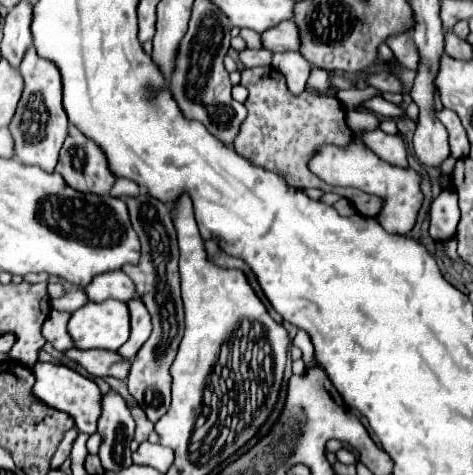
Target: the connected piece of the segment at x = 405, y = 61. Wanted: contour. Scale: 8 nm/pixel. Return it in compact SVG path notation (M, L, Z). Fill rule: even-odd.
M411 34L393 36L393 38L387 40L387 44L389 44L389 48L393 50L393 54L397 56L397 60L399 60L405 68L417 70L419 54L417 54L417 48L415 48L413 42L411 42Z

